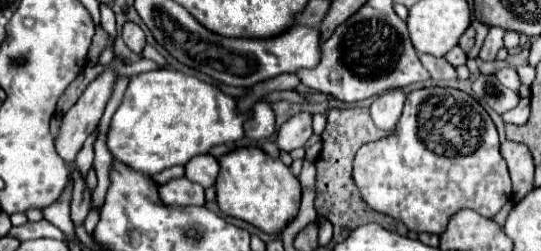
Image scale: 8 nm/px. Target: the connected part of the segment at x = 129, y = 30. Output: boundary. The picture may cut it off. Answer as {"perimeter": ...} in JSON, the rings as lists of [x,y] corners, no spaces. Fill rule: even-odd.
{"perimeter":[[[126,23],[124,29],[122,29],[122,39],[124,43],[128,45],[130,51],[134,53],[142,53],[144,51],[144,45],[146,45],[146,37],[144,37],[144,31],[136,25],[136,23]]]}

